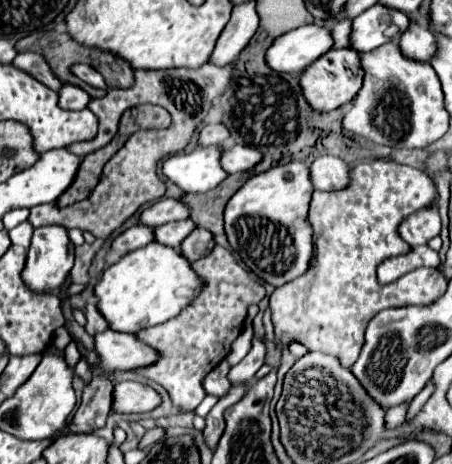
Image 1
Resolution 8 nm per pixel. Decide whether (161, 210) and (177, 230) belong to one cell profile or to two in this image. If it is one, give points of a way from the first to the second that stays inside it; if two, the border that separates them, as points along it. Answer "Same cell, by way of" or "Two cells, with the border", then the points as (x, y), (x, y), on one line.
Two cells, with the border (155, 228), (160, 227), (160, 225), (165, 225), (166, 223), (172, 221), (181, 221), (189, 218)

